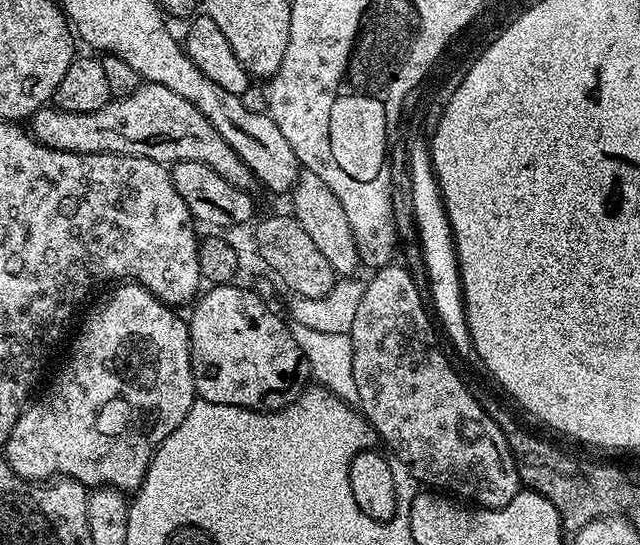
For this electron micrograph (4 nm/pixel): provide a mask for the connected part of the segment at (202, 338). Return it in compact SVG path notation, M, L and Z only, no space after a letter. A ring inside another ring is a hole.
M215 284L207 289L198 295L189 317L196 395L204 402L264 412L296 402L301 393L295 387L301 355L288 323L270 314L253 291L242 290L239 284ZM270 394L275 398L267 398Z

